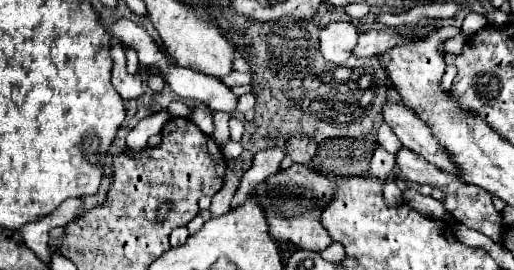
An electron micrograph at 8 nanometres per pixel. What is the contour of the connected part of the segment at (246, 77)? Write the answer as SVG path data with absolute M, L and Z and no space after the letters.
M229 73L229 77L221 77L221 81L227 87L235 87L235 85L243 85L243 83L251 83L251 73Z

